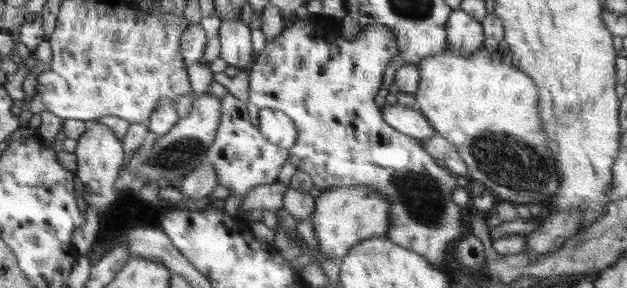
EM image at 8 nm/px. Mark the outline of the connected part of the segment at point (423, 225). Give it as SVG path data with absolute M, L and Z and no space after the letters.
M294 20L290 24L286 24L283 28L283 32L280 32L280 34L275 36L272 40L269 40L264 50L262 50L262 53L256 58L252 70L249 72L249 79L247 81L249 86L249 97L246 102L252 126L258 127L259 113L264 108L284 112L284 114L294 122L296 131L298 132L295 145L288 149L289 157L287 162L294 164L300 172L310 174L314 182L314 187L318 189L318 191L324 192L334 187L368 186L370 189L380 192L380 194L386 198L386 202L391 206L389 227L385 236L397 245L417 252L432 265L434 263L440 264L446 262L448 256L451 257L453 246L464 236L462 208L452 200L453 191L458 186L456 177L440 167L436 159L424 150L421 141L397 132L392 129L392 126L385 124L382 119L382 114L380 114L381 109L374 103L376 95L378 95L381 87L383 87L382 80L386 67L388 67L388 63L390 63L392 58L398 53L398 48L396 46L397 40L395 39L392 29L384 25L367 25L356 35L354 42L350 41L350 48L348 48L349 40L340 40L340 44L338 44L338 40L326 40L323 37L318 38L318 36L312 32L312 29L313 24L311 24L309 20Z

